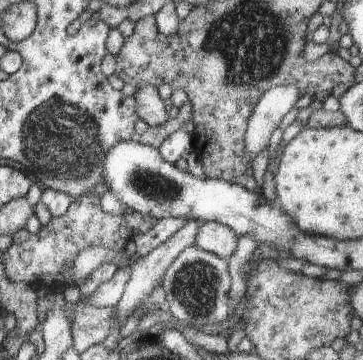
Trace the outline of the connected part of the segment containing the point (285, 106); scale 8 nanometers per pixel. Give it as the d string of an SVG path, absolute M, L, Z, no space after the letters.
M278 85L269 88L258 99L245 132L246 154L251 161L268 147L272 133L280 126L282 118L295 106L303 92L299 85Z

